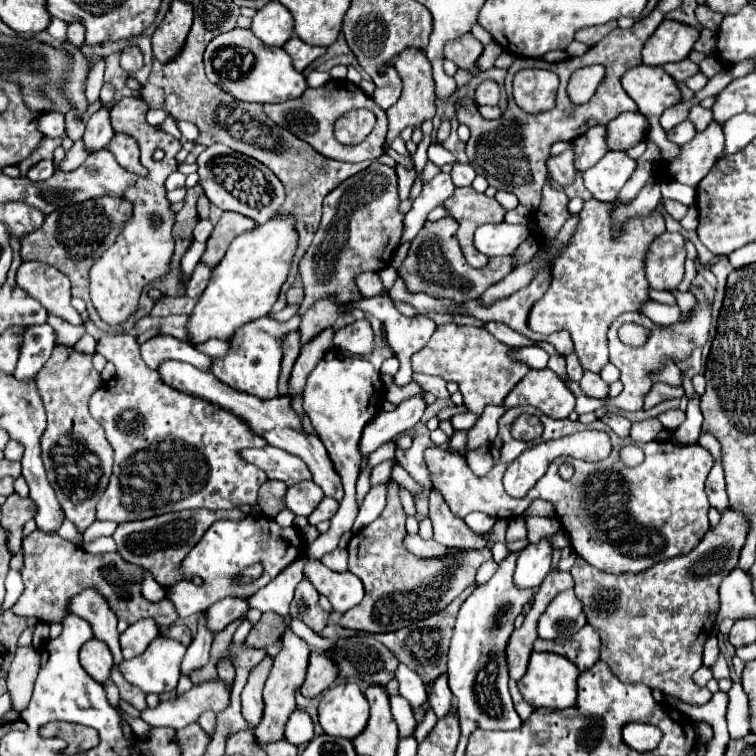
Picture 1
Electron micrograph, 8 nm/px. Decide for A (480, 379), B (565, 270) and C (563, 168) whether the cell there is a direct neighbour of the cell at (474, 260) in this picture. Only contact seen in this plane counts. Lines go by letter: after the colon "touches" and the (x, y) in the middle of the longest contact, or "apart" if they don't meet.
A: apart
B: apart
C: apart

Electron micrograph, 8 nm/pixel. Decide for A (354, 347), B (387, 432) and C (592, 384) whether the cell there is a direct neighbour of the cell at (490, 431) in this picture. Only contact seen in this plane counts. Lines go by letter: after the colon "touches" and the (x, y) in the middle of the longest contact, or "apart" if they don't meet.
A: apart
B: apart
C: apart

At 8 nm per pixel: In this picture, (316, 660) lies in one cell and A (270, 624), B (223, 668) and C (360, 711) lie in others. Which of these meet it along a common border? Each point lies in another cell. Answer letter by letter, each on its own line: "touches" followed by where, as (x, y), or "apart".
A: apart
B: apart
C: touches (329, 687)

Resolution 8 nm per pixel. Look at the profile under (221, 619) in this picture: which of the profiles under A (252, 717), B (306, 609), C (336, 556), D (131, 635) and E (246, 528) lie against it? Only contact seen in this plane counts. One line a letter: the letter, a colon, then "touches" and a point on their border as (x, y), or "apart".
A: apart
B: apart
C: apart
D: apart
E: touches (227, 596)

